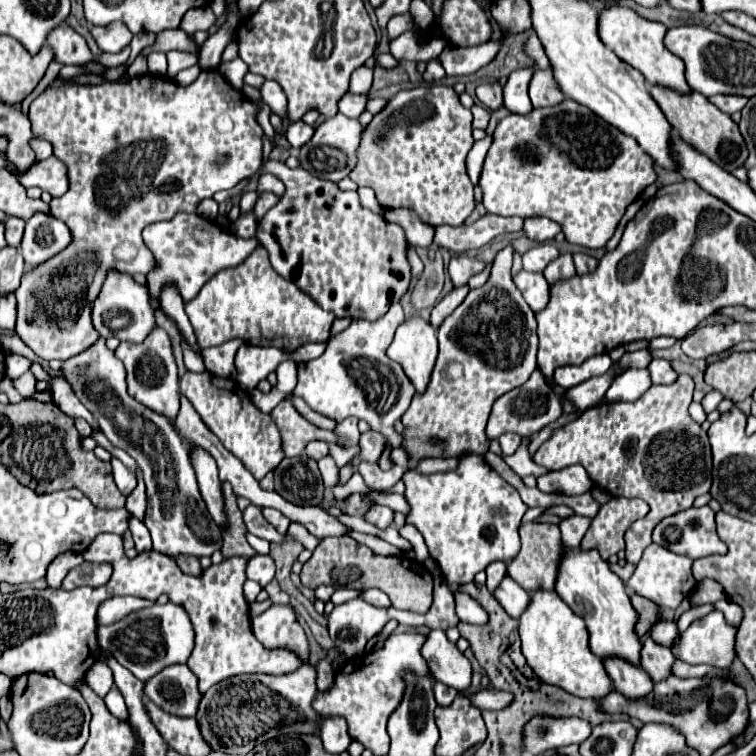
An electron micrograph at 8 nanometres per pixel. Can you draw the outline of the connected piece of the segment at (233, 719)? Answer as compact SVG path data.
M302 665L284 677L236 675L216 683L202 695L196 721L204 741L212 747L212 751L246 755L256 747L258 741L270 741L280 735L296 733L318 735L322 719L312 707L316 693L318 687L314 665Z

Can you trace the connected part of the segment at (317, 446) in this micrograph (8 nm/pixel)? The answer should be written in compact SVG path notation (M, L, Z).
M312 441L312 445L308 445L308 449L306 449L306 455L318 461L318 459L328 455L328 445L324 441L316 441L316 443Z

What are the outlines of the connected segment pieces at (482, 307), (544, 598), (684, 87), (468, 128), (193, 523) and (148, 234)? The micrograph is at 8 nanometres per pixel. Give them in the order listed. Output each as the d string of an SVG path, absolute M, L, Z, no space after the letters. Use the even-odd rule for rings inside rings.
M508 245L504 247L494 263L490 279L484 287L474 289L468 293L464 303L454 309L450 317L438 329L438 343L440 353L436 359L436 367L432 371L430 383L424 393L412 399L412 405L402 415L404 431L402 431L402 449L408 453L408 469L416 469L422 459L460 459L462 455L474 453L484 455L490 447L490 439L486 437L486 423L492 411L492 405L504 393L522 387L532 371L536 369L536 351L538 351L538 337L536 337L536 319L528 303L524 301L522 293L512 281L512 255L514 249Z
M534 591L526 611L518 619L518 633L522 639L522 653L532 671L550 685L562 687L576 697L600 699L608 695L612 683L604 673L602 659L588 647L588 631L584 619L578 617L556 591Z
M610 5L598 13L598 35L602 43L612 49L622 61L638 69L646 77L648 85L668 85L680 93L690 93L688 83L684 81L684 63L680 63L678 57L670 55L662 43L666 35L666 27L662 23L648 21L630 7Z
M432 85L400 91L388 101L384 111L374 115L372 123L364 129L358 165L350 173L350 179L358 185L372 187L376 199L384 209L414 209L424 223L434 227L462 225L466 217L474 211L474 185L470 183L470 177L466 173L466 155L472 145L472 113L460 103L452 87Z
M100 337L84 353L66 361L52 361L50 367L62 371L64 379L72 385L74 395L94 417L98 417L98 425L112 445L128 451L136 459L138 455L154 455L138 459L146 483L148 507L144 515L144 525L152 535L152 549L172 559L180 555L210 557L214 551L220 551L222 531L212 521L204 499L200 497L188 449L184 449L182 439L164 415L140 405L128 395L124 363L114 355L114 351L106 347L106 339Z
M176 213L168 221L152 223L142 231L142 237L146 247L152 251L156 263L154 269L146 275L146 281L152 297L158 303L162 287L170 283L178 287L178 293L184 301L194 299L202 285L208 279L212 279L218 269L240 265L248 257L248 253L252 253L258 247L258 241L254 237L242 239L236 233L218 227L210 219L200 217L196 213Z

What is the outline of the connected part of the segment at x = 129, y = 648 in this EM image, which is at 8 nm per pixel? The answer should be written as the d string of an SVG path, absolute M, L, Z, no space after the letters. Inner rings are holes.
M154 603L152 607L138 609L116 623L102 625L96 631L96 639L102 649L108 647L114 659L140 681L148 681L148 677L154 677L168 665L186 663L194 649L194 629L190 625L188 613L176 603Z

